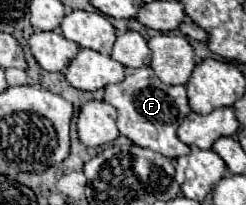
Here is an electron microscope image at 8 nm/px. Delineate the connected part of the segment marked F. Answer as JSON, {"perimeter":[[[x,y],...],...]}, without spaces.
{"perimeter":[[[126,67],[126,79],[116,85],[104,87],[104,101],[114,105],[118,109],[118,129],[122,135],[126,135],[132,143],[158,151],[170,159],[178,159],[186,153],[190,153],[190,147],[182,143],[176,135],[178,125],[192,113],[186,97],[184,85],[166,85],[158,81],[152,67]]]}

